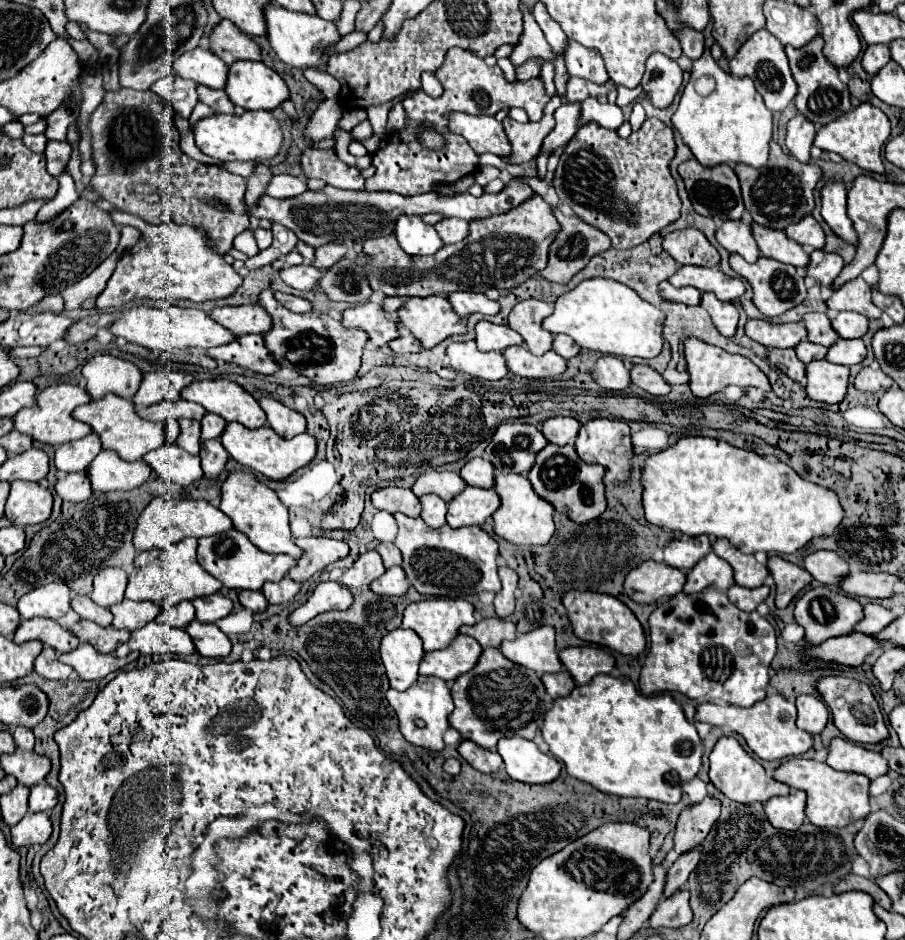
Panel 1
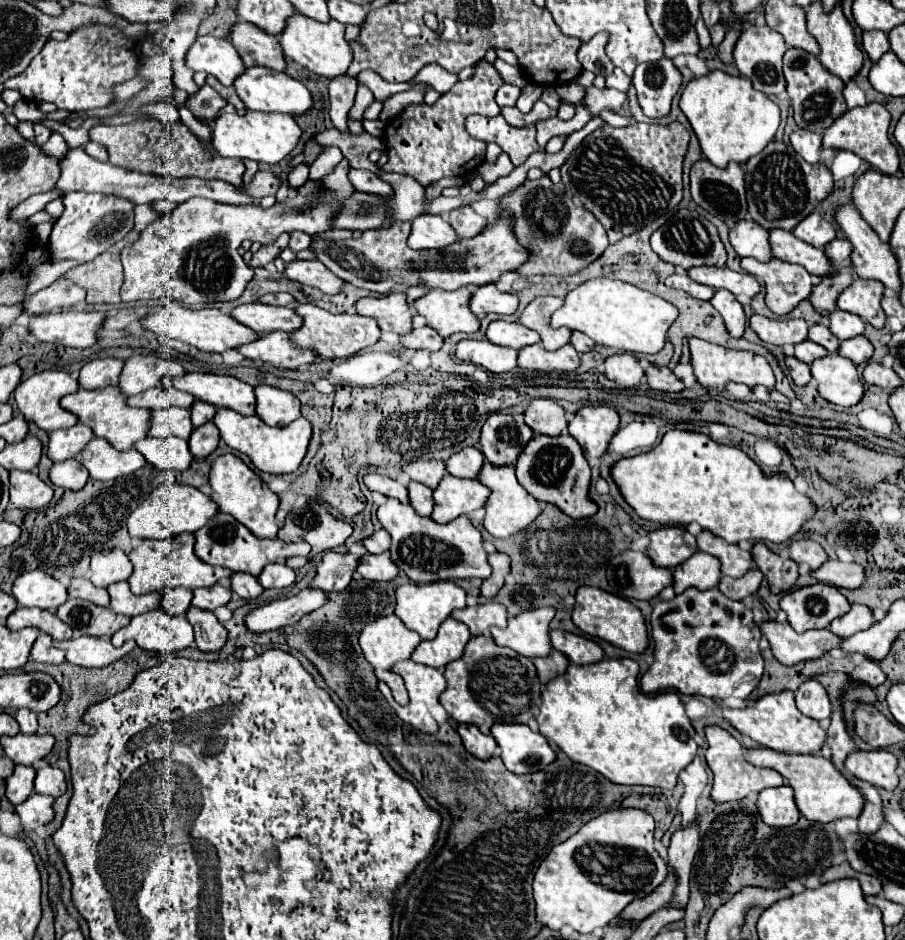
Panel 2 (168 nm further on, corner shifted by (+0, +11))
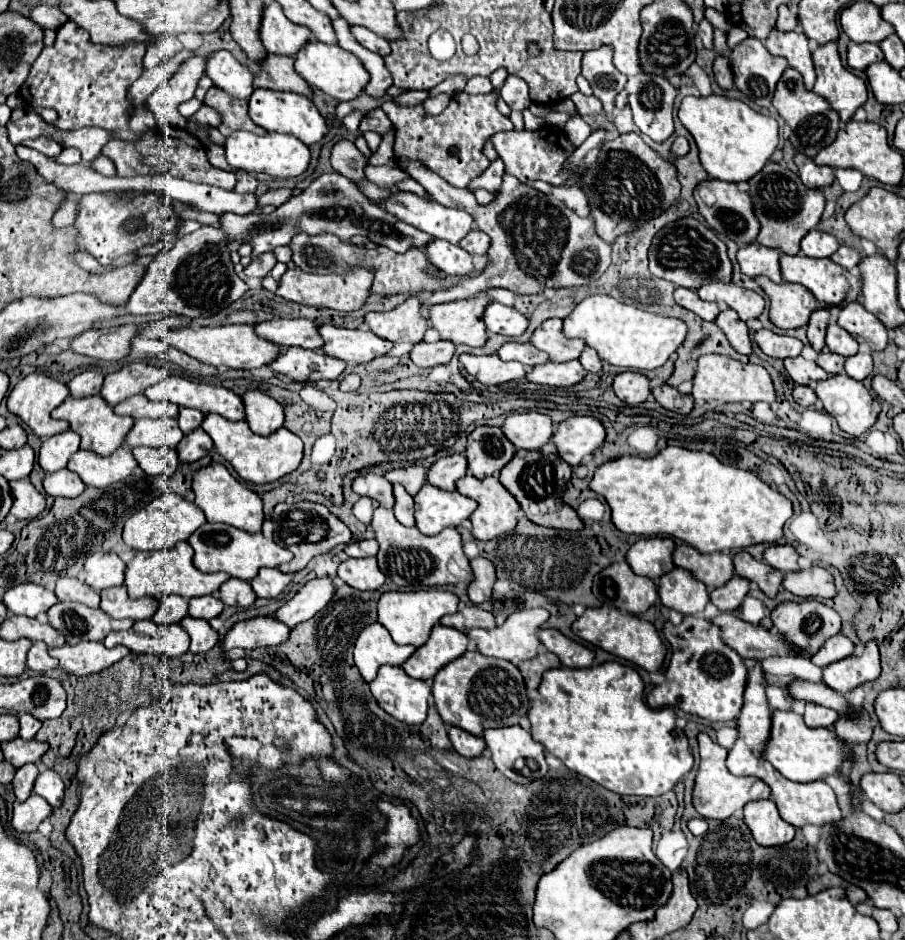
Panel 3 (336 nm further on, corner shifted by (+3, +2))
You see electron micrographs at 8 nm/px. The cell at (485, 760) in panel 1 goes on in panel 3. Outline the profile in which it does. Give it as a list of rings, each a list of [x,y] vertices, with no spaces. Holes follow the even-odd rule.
[[[458,728],[450,730],[450,740],[452,740],[452,746],[456,748],[456,752],[468,760],[482,756],[482,752],[486,748],[482,738],[470,736],[470,734],[466,734],[466,730],[458,730]]]

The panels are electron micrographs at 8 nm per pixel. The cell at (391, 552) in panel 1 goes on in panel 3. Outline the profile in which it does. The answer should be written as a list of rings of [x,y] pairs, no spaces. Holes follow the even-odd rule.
[[[362,540],[362,542],[350,542],[344,552],[350,558],[366,558],[378,554],[378,542],[376,540]]]

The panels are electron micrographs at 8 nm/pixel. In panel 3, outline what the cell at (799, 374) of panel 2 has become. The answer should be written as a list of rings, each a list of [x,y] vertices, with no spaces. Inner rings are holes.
[[[794,386],[794,392],[792,392],[792,396],[794,396],[794,400],[800,404],[800,406],[804,406],[804,408],[808,408],[808,406],[812,406],[814,402],[816,402],[816,394],[814,394],[814,390],[810,388],[810,386]]]

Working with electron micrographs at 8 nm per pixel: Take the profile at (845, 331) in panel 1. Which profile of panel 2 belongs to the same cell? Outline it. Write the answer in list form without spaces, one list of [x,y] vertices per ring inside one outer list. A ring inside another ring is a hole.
[[[837,309],[837,311],[833,311],[833,313],[829,315],[829,329],[831,329],[831,333],[833,333],[839,341],[845,341],[845,339],[849,339],[849,337],[863,335],[865,323],[861,321],[861,317]]]

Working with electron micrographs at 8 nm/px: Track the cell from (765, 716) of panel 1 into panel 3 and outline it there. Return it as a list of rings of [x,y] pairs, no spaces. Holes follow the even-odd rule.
[[[774,710],[772,712],[772,728],[770,738],[762,750],[762,758],[770,762],[780,774],[794,782],[810,782],[820,780],[826,774],[836,774],[840,770],[842,760],[850,754],[850,750],[838,742],[836,734],[828,728],[808,728],[800,714],[792,710]]]

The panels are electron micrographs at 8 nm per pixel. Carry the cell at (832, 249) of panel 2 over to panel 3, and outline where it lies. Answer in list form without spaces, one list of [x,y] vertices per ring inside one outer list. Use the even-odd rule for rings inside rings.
[[[840,246],[830,258],[832,258],[836,264],[844,266],[846,270],[852,270],[852,268],[860,262],[860,252],[854,250],[854,248],[848,248],[848,246]]]

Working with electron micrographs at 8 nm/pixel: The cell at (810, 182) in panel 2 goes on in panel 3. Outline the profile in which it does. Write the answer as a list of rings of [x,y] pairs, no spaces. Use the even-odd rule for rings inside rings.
[[[768,162],[756,176],[748,180],[750,184],[750,198],[754,206],[754,214],[760,222],[760,234],[756,238],[758,244],[776,248],[786,254],[800,252],[800,240],[806,232],[816,228],[824,212],[824,194],[820,188],[806,188],[800,176],[786,168],[786,164]]]

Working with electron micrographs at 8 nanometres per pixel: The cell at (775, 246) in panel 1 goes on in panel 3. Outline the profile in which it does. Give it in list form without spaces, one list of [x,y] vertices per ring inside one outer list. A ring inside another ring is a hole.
[[[782,254],[780,270],[786,282],[804,284],[824,308],[840,306],[850,288],[848,270],[830,258],[806,258],[804,254]]]

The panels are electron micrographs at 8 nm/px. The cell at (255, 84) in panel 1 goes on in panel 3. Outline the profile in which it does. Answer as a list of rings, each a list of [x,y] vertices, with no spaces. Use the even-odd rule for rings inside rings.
[[[254,88],[250,100],[248,100],[248,114],[250,118],[262,126],[268,132],[282,132],[282,134],[294,134],[304,144],[314,144],[322,140],[326,134],[326,122],[316,110],[316,106],[310,102],[310,98],[294,92],[278,92],[268,88]]]

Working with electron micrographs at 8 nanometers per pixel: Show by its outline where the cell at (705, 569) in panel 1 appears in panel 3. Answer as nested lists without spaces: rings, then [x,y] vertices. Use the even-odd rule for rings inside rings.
[[[674,568],[664,574],[658,586],[658,594],[664,606],[678,610],[680,614],[698,614],[708,604],[708,588],[690,572]]]

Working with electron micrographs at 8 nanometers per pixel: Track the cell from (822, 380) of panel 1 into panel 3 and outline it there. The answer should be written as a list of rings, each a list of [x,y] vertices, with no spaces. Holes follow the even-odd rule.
[[[844,372],[818,380],[814,392],[822,400],[824,410],[834,416],[838,426],[852,438],[858,438],[876,422],[876,398],[864,388],[862,382]]]

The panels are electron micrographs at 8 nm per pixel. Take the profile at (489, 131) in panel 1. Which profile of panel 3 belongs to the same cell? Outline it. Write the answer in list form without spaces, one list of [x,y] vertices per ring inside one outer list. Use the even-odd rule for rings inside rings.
[[[542,126],[540,130],[520,130],[520,132],[498,132],[490,138],[494,144],[494,150],[502,158],[506,166],[506,174],[516,176],[522,182],[528,180],[544,180],[554,186],[568,180],[570,174],[562,172],[564,160],[574,152],[574,144],[566,138],[564,130],[552,130],[552,126]]]

